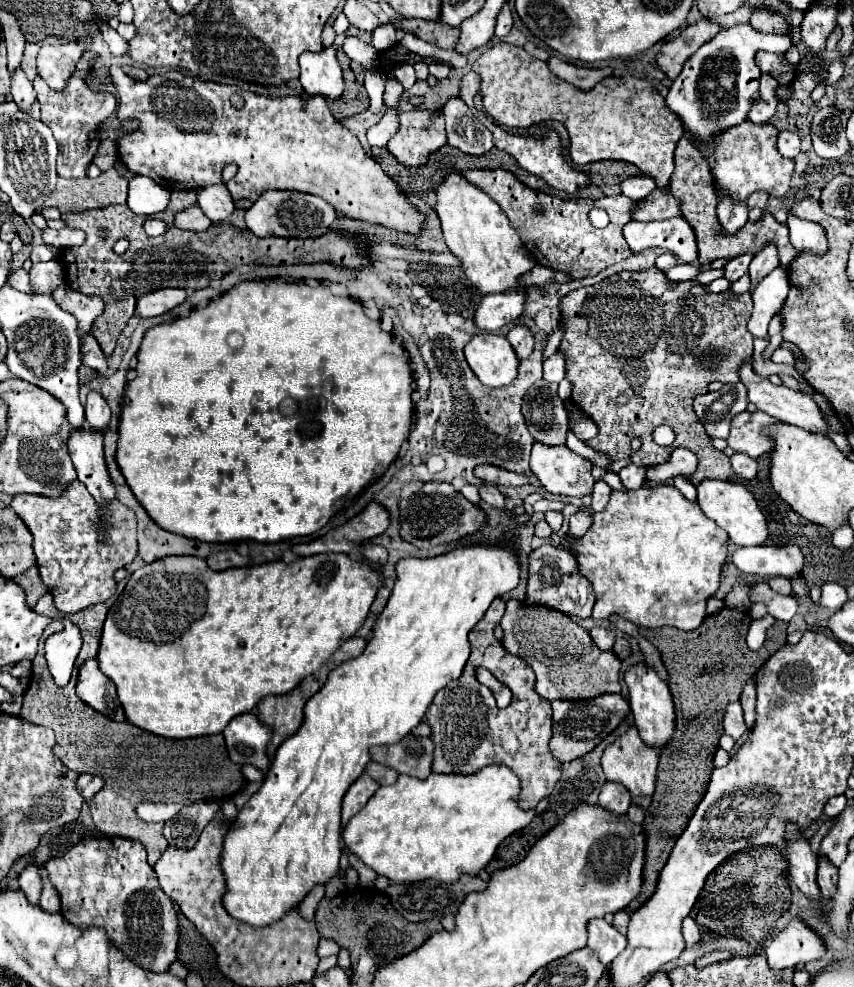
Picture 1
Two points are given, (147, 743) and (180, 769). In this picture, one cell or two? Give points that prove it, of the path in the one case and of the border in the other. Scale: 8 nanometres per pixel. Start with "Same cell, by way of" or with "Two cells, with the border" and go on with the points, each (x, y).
Same cell, by way of (160, 764)

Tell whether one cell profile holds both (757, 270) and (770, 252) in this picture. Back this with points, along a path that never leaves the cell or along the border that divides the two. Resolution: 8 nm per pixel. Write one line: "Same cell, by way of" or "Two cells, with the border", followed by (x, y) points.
Same cell, by way of (759, 261)

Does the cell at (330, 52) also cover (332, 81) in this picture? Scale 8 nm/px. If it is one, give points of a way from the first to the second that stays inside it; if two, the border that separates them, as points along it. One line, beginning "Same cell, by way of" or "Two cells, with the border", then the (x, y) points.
Same cell, by way of (331, 67)

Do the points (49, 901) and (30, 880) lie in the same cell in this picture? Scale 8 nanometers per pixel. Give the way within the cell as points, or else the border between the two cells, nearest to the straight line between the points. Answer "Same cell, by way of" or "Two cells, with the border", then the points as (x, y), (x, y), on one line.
Two cells, with the border (38, 866), (42, 884), (42, 892), (38, 905)

